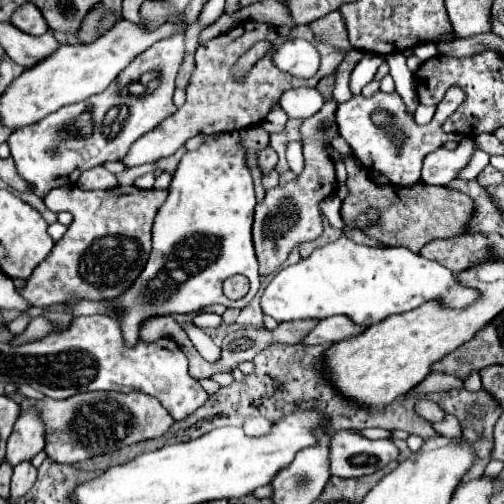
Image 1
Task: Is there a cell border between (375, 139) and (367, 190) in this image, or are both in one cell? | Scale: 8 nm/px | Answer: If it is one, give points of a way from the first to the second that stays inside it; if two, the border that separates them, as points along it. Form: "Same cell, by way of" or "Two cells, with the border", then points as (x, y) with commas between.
Two cells, with the border (352, 154), (358, 159), (358, 162), (360, 162), (360, 164), (362, 164), (364, 168), (367, 168), (367, 171), (371, 173)

